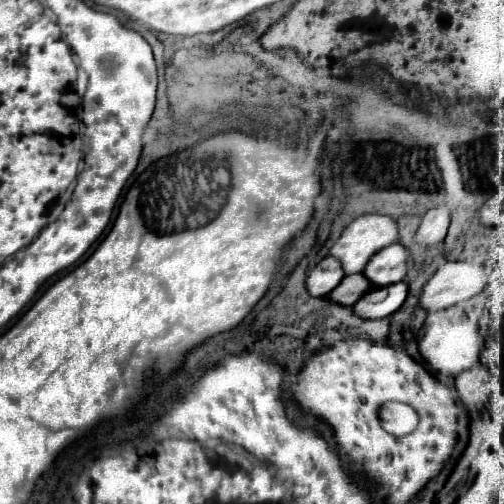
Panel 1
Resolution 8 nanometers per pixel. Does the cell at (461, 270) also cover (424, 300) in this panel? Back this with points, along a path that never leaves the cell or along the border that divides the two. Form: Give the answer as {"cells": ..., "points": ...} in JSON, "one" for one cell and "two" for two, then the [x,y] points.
{"cells":"one","points":[[425,297]]}

